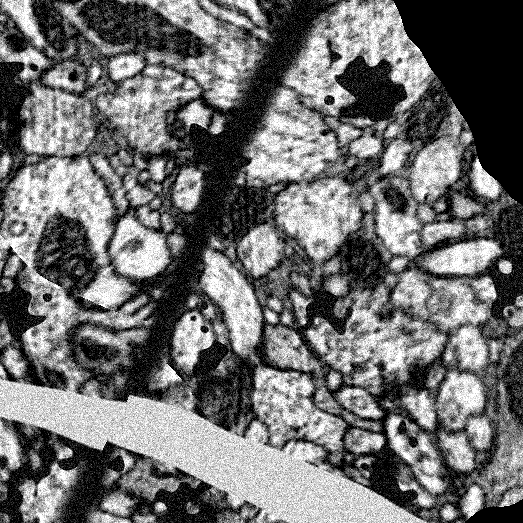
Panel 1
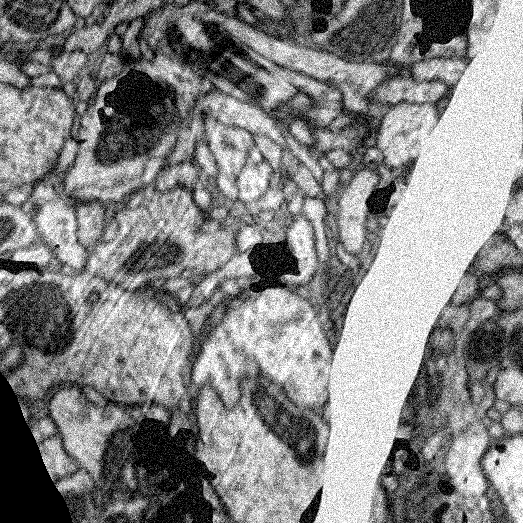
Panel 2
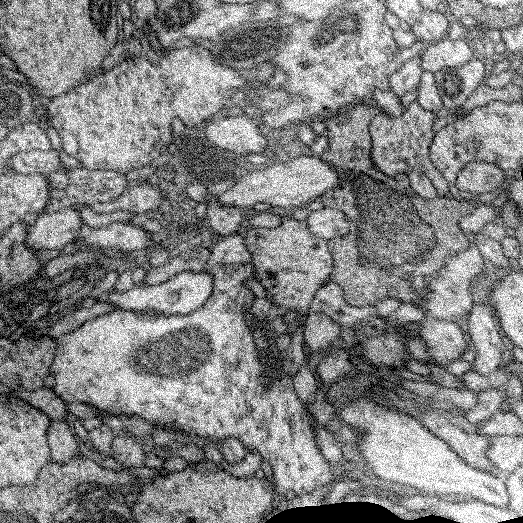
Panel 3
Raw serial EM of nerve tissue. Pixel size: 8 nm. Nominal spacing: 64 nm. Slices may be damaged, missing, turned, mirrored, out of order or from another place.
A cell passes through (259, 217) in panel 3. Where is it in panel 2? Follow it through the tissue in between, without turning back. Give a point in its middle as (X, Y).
(339, 159)

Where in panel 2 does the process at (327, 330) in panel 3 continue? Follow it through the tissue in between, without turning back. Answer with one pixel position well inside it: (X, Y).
(225, 52)

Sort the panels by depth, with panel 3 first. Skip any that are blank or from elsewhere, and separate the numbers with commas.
3, 1, 2

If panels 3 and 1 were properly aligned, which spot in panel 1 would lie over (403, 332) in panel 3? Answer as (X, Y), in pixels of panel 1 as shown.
(109, 522)

